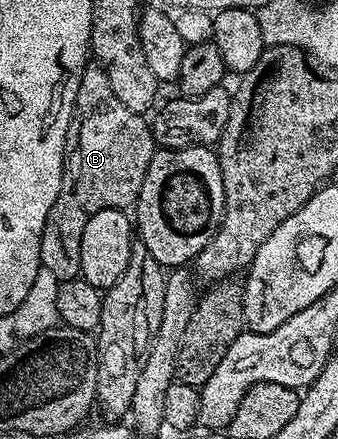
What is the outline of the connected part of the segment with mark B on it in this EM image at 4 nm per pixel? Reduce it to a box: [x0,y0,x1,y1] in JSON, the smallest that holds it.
[40,65,157,282]

